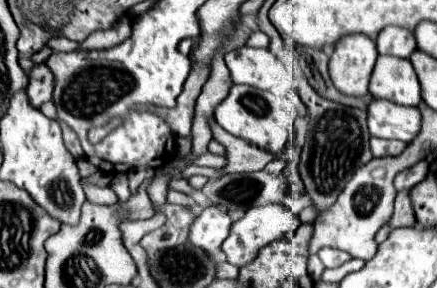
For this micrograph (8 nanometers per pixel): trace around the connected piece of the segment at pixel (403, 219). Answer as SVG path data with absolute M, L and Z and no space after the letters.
M399 192L397 194L397 198L395 198L395 210L393 210L391 220L375 236L377 244L381 244L391 230L395 230L395 228L409 228L409 226L415 226L417 224L415 214L413 214L413 208L411 208L411 200L409 200L407 194L409 192Z

